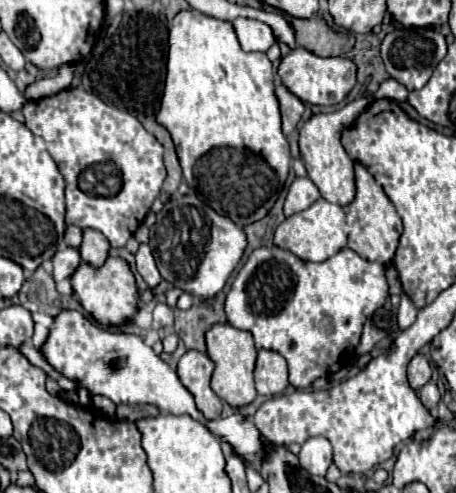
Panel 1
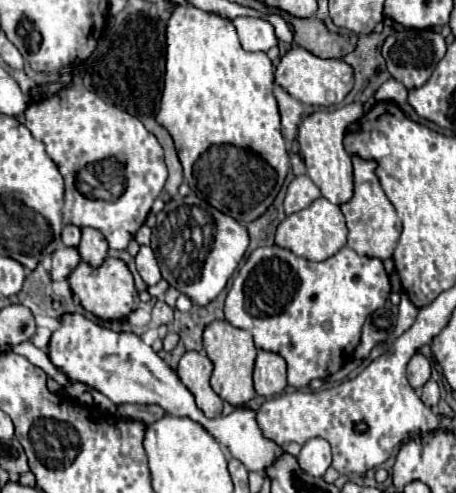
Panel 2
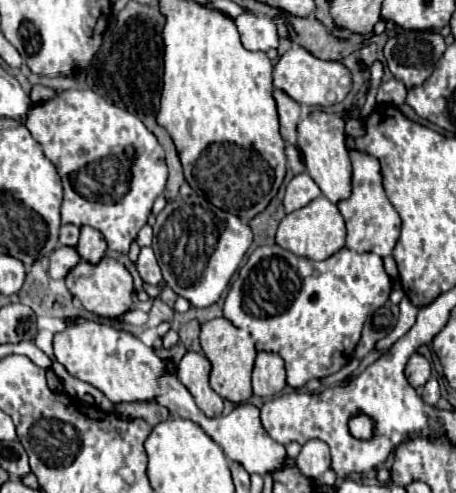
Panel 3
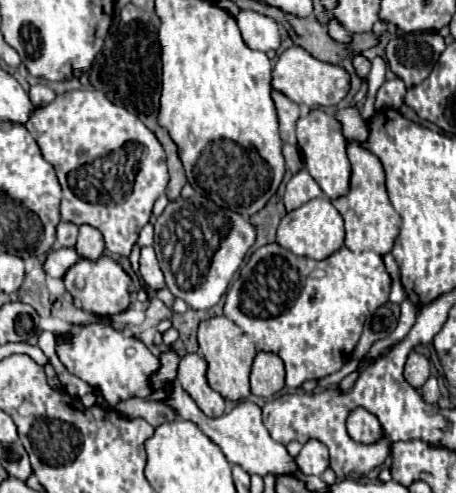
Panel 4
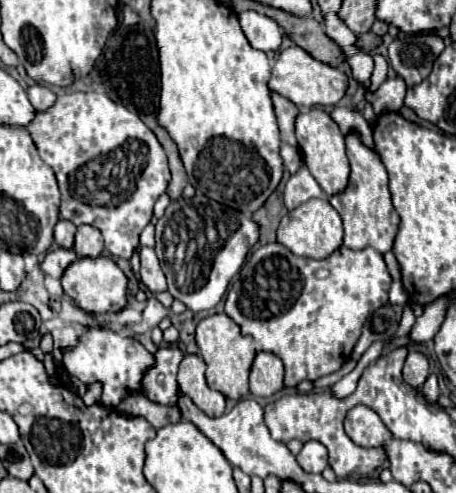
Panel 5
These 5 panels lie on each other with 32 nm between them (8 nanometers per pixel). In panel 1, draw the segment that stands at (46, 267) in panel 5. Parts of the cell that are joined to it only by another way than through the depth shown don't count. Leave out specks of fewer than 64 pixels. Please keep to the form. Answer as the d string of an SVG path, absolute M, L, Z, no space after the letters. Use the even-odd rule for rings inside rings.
M62 246L60 252L56 252L56 256L52 258L52 264L54 264L54 280L60 282L64 278L70 278L76 268L80 266L82 258L80 258L80 252L78 248L70 248L70 246Z

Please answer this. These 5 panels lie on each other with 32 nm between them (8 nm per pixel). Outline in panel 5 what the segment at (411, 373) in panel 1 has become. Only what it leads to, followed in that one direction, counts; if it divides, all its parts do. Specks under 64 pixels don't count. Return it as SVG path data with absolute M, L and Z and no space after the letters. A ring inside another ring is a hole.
M410 352L408 358L406 358L406 364L404 364L404 380L412 386L412 388L420 388L426 378L428 378L428 360L424 354L420 352Z

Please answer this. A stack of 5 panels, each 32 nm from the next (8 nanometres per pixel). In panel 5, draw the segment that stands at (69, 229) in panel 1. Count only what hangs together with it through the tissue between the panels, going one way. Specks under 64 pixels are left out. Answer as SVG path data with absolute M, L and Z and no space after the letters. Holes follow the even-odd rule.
M60 220L54 228L54 240L62 248L72 248L74 246L74 236L76 236L76 226L68 224L68 220Z

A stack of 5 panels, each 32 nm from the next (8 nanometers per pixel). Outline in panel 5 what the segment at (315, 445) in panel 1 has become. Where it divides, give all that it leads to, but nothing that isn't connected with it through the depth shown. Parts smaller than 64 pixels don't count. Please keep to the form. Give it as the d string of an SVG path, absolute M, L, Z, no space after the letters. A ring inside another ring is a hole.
M310 440L304 444L304 448L296 456L296 460L304 472L322 474L322 470L328 466L328 450L324 448L324 444Z

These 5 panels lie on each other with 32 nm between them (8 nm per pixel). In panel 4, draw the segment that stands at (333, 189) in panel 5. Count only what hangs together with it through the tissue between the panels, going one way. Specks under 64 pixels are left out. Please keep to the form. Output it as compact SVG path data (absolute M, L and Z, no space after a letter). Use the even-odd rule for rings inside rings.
M312 110L310 114L298 120L296 134L298 134L298 146L302 150L306 170L322 188L322 192L330 200L346 196L350 188L350 162L346 156L346 138L342 134L342 124L332 114L326 114L322 110Z

